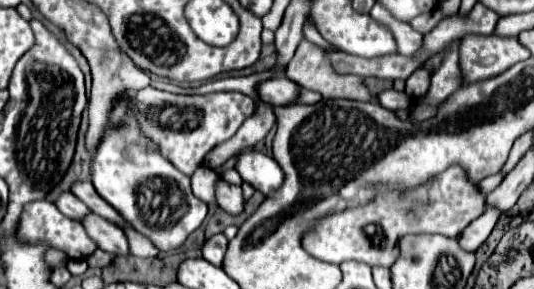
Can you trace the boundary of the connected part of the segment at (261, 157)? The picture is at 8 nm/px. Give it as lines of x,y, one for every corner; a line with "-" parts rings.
259,151
241,153
237,157
235,169
243,181
247,181
253,189
261,191
263,195
269,195
283,183
283,171
279,163
273,157

